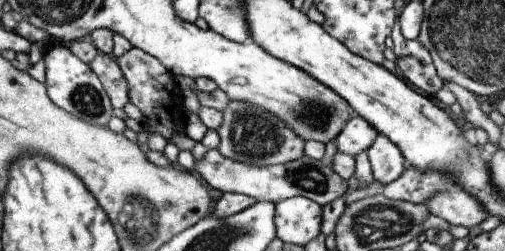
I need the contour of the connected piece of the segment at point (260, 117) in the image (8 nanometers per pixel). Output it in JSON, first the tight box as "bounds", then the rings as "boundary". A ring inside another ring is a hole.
{"bounds":[216,100,305,167],"boundary":[[[229,100],[222,111],[222,125],[217,131],[221,140],[216,148],[221,155],[233,161],[267,167],[286,164],[304,156],[305,140],[282,122],[282,119],[257,104]]]}

